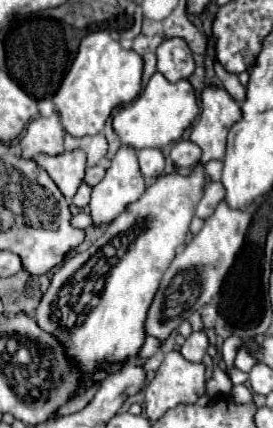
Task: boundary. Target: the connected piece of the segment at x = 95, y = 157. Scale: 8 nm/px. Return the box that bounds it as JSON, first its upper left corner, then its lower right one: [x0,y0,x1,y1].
[65,133,107,167]

